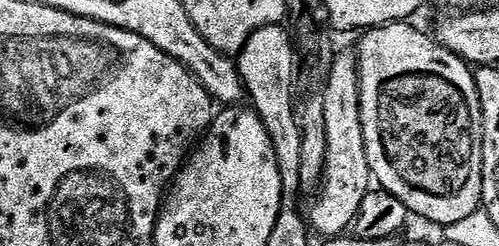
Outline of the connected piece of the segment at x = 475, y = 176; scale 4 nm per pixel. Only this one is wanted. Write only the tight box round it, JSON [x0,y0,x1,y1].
[360,22,482,226]

